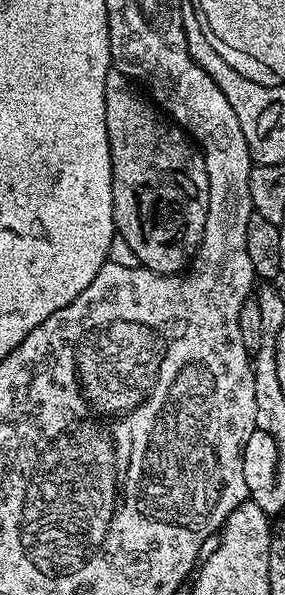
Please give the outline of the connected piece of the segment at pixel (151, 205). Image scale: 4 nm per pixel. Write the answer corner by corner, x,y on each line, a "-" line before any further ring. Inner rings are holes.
114,68
109,70
107,81
104,83
104,116
107,122
108,146
111,150
111,162
113,163
113,222
116,235
121,236
123,242
127,242
127,246
131,246
131,250
135,250
135,258
139,258
141,267
150,268
158,276
172,276
188,269
193,257
197,255
197,247
203,238
203,226
207,222
207,210
209,209
207,166
205,165
205,157
201,155
201,149
197,147
189,134
169,120
143,94
142,97
136,88
136,83
123,75
121,71

